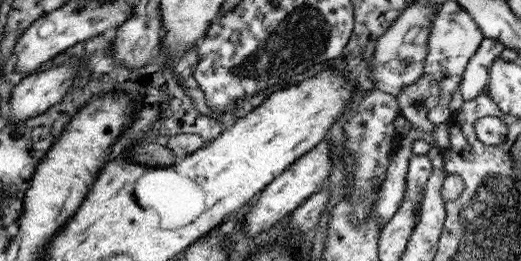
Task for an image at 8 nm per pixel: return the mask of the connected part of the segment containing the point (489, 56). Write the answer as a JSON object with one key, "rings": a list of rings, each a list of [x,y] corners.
{"rings":[[[485,38],[481,41],[477,52],[469,58],[459,87],[464,101],[475,99],[480,93],[485,93],[489,85],[491,63],[503,51],[503,43],[499,39]]]}

